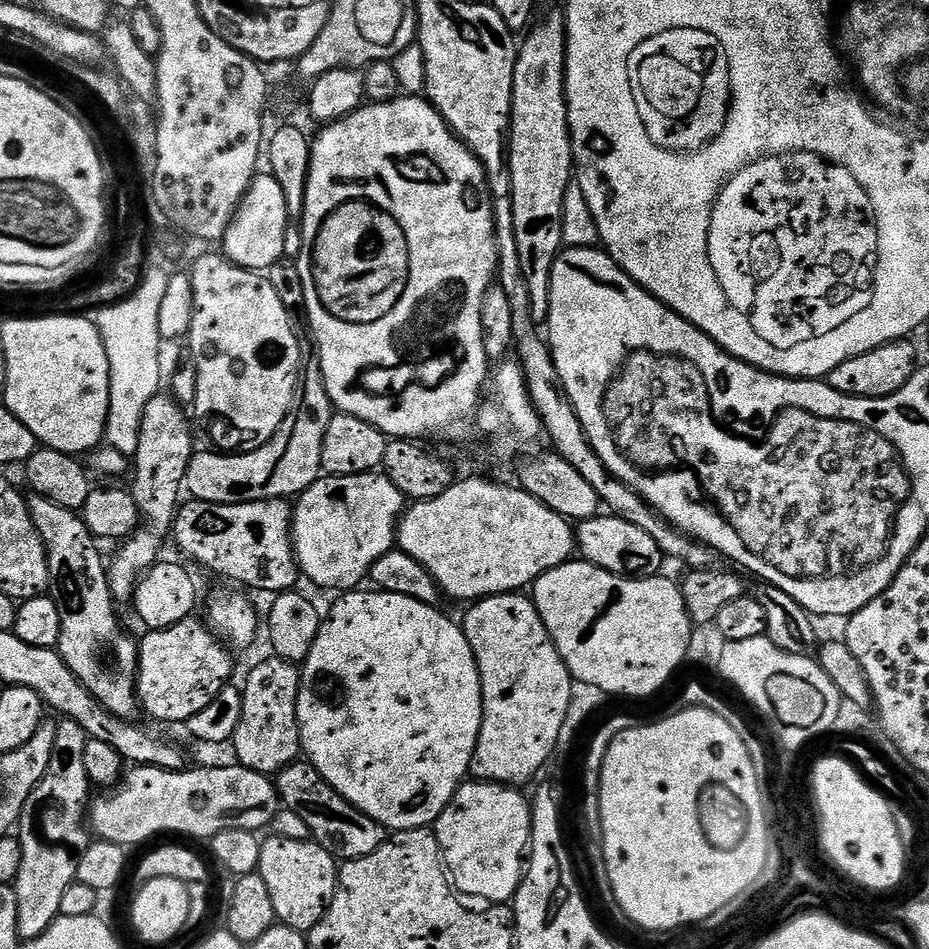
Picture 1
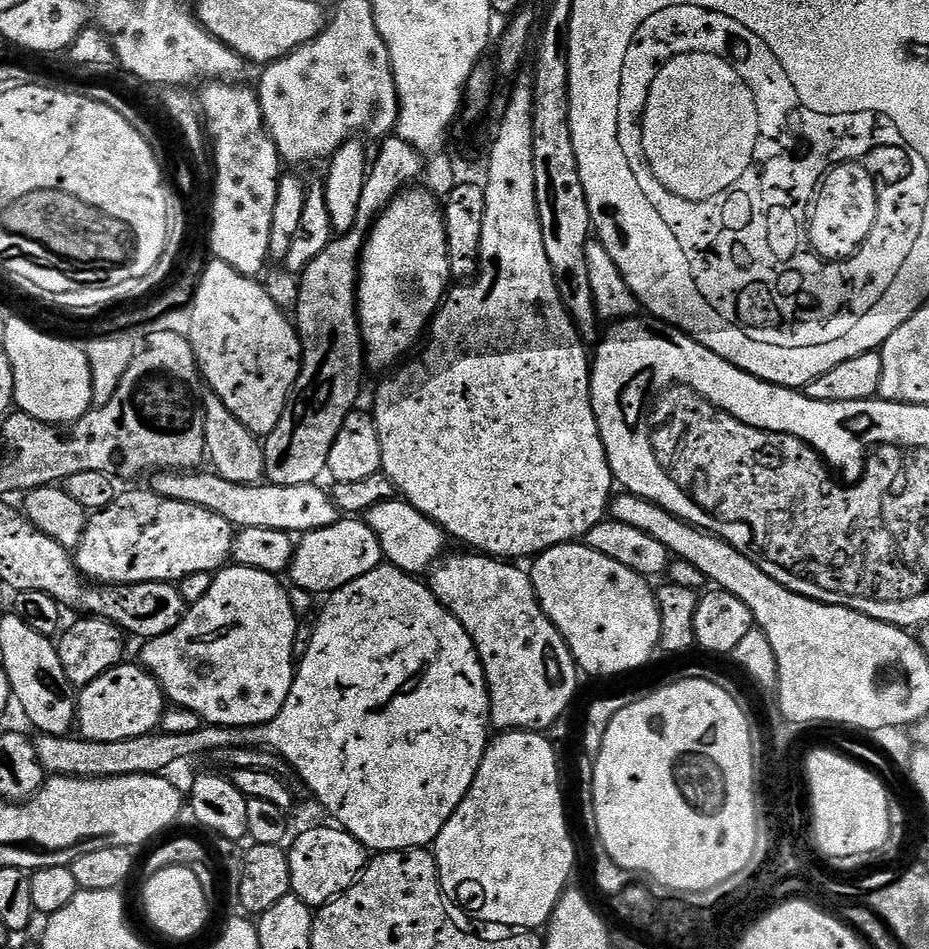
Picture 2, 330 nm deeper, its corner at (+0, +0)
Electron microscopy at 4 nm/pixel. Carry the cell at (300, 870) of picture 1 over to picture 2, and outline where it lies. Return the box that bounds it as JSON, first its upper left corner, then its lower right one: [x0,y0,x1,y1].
[287,826,370,910]

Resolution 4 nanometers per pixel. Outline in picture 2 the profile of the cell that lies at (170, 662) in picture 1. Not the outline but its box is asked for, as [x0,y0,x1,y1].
[75,662,166,742]

